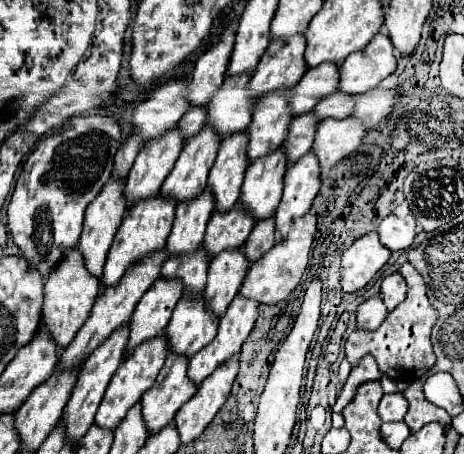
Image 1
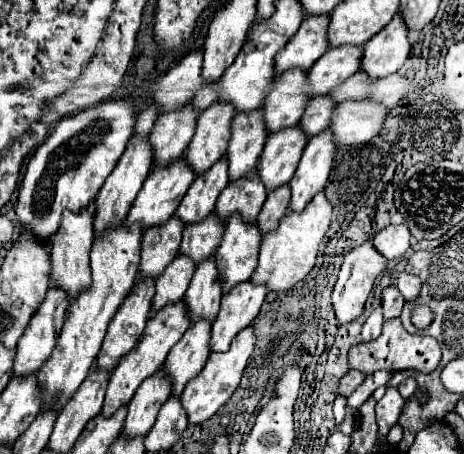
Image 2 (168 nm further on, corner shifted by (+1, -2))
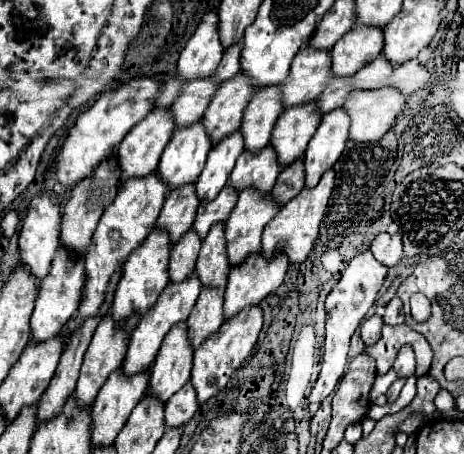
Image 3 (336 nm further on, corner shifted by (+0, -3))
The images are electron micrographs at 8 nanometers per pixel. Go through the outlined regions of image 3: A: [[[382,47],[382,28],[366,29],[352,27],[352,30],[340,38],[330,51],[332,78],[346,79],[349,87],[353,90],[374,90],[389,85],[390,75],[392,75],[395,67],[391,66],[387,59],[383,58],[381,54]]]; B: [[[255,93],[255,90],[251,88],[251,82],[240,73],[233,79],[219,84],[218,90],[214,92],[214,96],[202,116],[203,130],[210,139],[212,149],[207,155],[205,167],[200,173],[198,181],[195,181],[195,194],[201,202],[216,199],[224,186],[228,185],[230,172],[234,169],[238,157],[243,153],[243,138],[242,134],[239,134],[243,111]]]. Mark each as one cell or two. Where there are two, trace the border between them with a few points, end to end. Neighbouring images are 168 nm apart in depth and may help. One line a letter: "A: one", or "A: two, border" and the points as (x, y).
A: two, border (380, 54), (363, 66), (346, 79)
B: two, border (238, 131), (235, 130), (217, 145), (212, 146)

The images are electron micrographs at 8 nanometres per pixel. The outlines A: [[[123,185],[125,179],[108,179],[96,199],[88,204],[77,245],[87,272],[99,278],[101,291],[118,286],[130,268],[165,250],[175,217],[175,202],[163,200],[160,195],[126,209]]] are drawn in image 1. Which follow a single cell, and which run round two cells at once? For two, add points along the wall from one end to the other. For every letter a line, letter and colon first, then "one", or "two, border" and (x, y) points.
A: two, border (127, 209), (108, 248), (100, 277)

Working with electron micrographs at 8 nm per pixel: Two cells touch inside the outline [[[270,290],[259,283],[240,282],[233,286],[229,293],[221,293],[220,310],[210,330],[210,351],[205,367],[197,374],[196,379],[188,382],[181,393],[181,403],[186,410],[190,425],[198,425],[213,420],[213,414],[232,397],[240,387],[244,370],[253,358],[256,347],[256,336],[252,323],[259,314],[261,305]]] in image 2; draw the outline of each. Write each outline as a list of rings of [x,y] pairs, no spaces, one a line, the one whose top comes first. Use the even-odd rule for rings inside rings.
[[[250,279],[233,286],[229,293],[221,293],[220,310],[210,330],[210,351],[212,353],[225,353],[240,330],[252,325],[269,291],[267,286],[251,282]]]
[[[252,325],[240,330],[236,338],[233,338],[229,350],[225,353],[210,353],[205,367],[197,374],[196,379],[188,382],[181,393],[181,403],[186,410],[190,425],[198,425],[204,421],[213,420],[213,414],[232,397],[236,389],[240,387],[244,370],[253,358],[256,347],[256,336]]]

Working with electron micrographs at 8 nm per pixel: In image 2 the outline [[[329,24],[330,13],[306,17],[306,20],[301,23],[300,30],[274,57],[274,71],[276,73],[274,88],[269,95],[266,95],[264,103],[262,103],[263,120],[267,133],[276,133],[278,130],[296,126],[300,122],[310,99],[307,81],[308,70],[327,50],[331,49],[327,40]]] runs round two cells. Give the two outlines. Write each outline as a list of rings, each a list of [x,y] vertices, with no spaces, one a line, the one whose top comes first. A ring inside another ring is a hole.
[[[330,13],[306,17],[301,23],[300,30],[274,57],[276,75],[291,69],[310,70],[313,64],[331,49],[327,40],[329,24]]]
[[[291,69],[276,75],[274,88],[262,103],[267,133],[296,126],[305,112],[308,94],[308,70]]]

